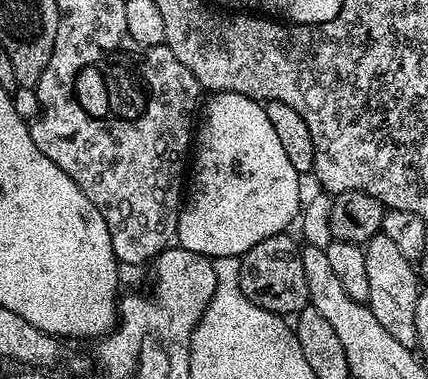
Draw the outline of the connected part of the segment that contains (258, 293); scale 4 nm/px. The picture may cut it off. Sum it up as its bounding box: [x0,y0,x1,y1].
[240,232,308,317]

